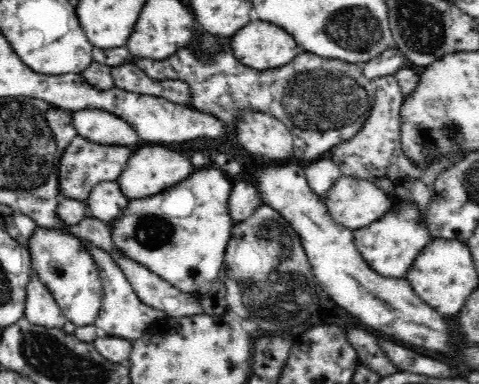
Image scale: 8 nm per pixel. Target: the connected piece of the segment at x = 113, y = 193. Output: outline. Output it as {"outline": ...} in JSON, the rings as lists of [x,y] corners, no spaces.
{"outline":[[[116,181],[97,183],[86,199],[89,214],[105,222],[111,222],[121,216],[128,202]]]}

